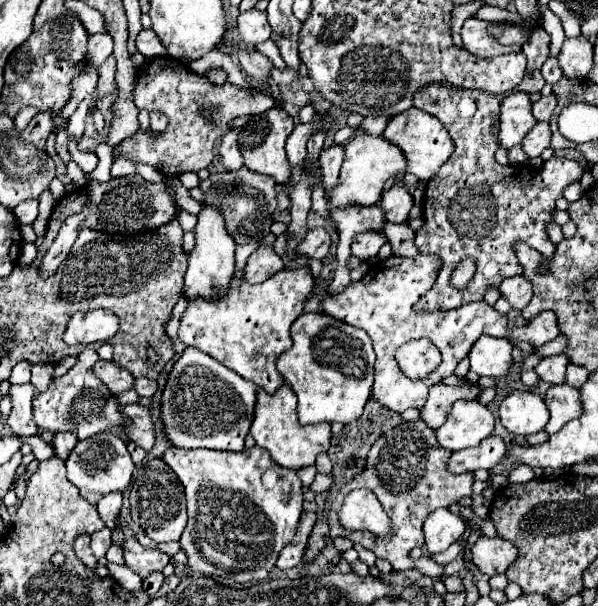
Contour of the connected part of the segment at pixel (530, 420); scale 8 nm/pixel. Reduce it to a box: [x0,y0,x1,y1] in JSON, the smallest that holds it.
[500,391,548,435]

